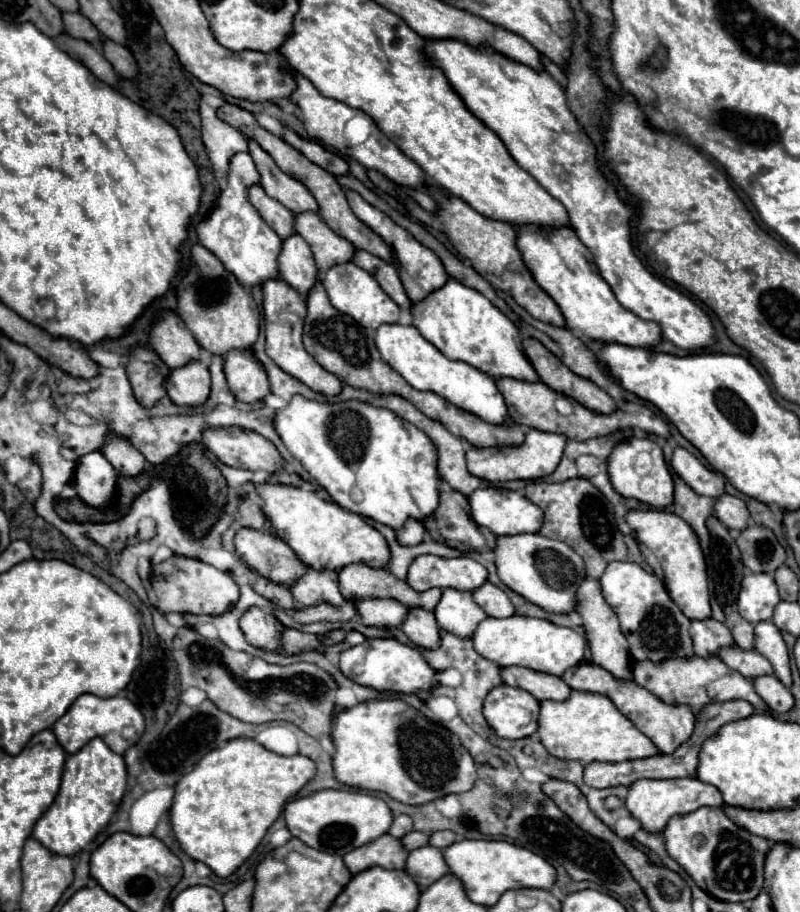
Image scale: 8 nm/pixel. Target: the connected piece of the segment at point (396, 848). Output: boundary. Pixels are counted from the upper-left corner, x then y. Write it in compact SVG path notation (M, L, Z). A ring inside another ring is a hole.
M381 835L379 839L347 853L343 857L343 861L345 861L347 869L355 875L373 865L381 865L385 869L403 869L405 857L407 857L407 851L403 849L399 839L395 839L391 835Z

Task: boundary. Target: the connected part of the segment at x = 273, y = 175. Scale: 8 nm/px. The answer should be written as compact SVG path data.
M249 141L249 153L251 153L251 157L253 157L253 161L261 173L261 187L265 189L265 193L269 197L283 203L295 215L307 213L307 211L315 213L319 209L317 201L309 193L309 189L301 181L283 173L275 165L271 155L265 153L255 141Z

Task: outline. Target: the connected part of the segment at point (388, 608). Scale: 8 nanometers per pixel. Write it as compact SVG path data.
M369 599L355 603L359 621L367 627L401 627L407 619L407 607L395 599Z

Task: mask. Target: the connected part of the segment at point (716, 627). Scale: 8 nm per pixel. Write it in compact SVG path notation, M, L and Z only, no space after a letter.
M713 617L705 621L691 621L691 635L695 643L695 653L699 657L717 657L719 649L735 645L729 627L715 621Z

